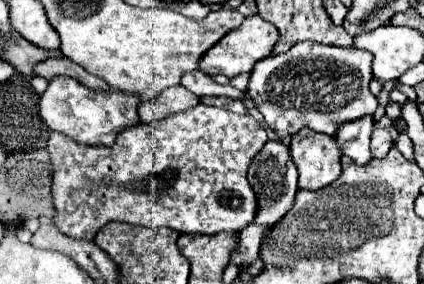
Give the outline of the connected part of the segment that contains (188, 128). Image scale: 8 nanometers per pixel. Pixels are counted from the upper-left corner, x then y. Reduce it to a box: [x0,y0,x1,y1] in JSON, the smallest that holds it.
[47,102,267,240]

